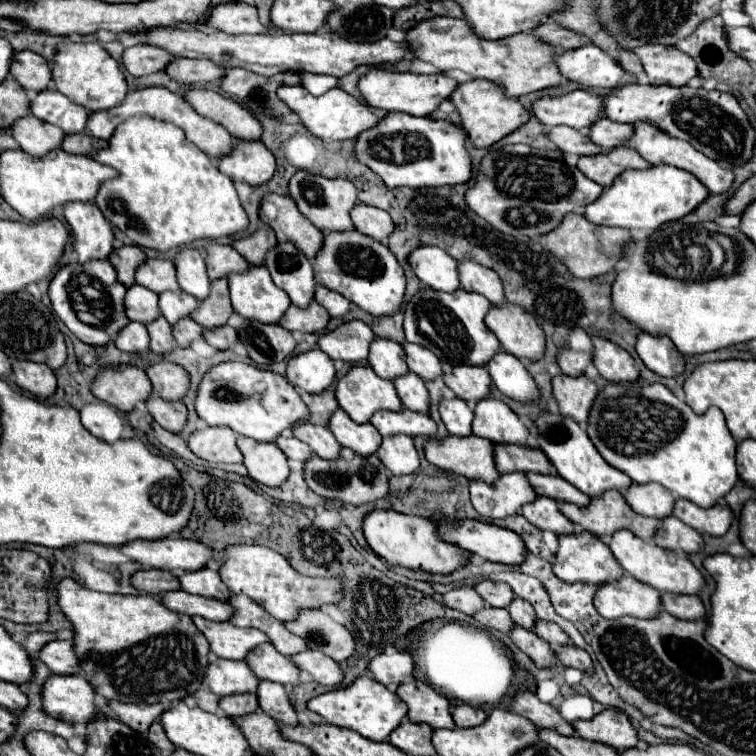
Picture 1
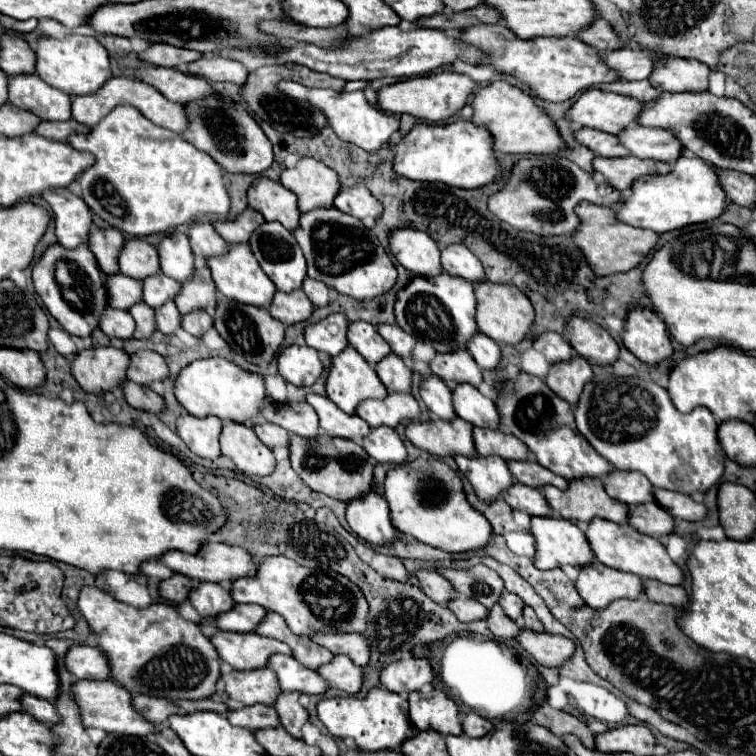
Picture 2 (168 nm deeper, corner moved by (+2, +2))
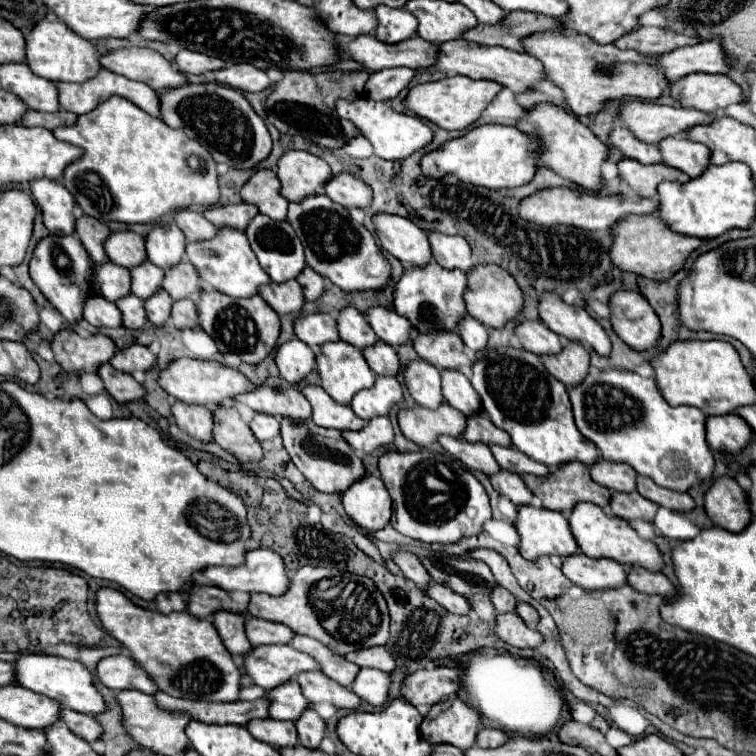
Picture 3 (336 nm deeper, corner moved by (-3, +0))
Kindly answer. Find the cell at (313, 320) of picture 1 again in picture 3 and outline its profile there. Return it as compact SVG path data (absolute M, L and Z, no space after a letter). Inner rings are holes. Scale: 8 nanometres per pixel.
M288 280L284 284L268 284L260 288L260 296L272 306L272 310L276 310L280 316L282 314L292 314L292 312L300 312L306 298L304 292L300 288L300 284L296 280Z

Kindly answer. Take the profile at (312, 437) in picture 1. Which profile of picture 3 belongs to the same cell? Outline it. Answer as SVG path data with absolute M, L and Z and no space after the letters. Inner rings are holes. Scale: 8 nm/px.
M264 384L248 394L236 396L236 400L248 404L256 412L282 416L292 422L304 422L312 418L312 408L308 400L296 388L270 388Z

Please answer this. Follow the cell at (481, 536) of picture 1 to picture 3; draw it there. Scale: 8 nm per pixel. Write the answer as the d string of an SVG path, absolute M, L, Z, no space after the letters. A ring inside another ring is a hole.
M430 450L410 454L388 452L378 466L394 502L392 526L404 536L428 544L454 544L456 540L478 536L486 520L492 518L484 486L452 456Z

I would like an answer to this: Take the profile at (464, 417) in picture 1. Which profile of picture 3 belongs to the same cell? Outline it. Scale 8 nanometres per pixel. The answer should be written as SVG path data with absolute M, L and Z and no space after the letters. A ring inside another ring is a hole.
M414 360L404 368L406 376L406 386L412 394L412 398L430 410L436 410L442 406L444 396L442 396L442 374L438 368L424 360Z

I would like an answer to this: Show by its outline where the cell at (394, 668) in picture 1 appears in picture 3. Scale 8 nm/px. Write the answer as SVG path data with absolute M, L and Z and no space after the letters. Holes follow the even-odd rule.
M436 666L436 668L422 668L414 674L406 676L406 680L400 684L400 692L404 700L410 704L436 704L446 696L454 696L460 688L460 676L456 668Z

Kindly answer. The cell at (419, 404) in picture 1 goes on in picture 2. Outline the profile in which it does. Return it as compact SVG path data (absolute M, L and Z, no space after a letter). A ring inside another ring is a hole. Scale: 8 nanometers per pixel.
M387 354L387 358L379 360L375 372L389 392L411 392L411 370L397 354Z

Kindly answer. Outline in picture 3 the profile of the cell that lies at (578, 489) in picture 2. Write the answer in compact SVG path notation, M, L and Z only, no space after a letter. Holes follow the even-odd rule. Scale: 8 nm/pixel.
M570 462L570 464L564 464L560 468L554 468L548 478L522 474L522 480L528 484L528 488L534 492L534 496L538 496L542 500L544 508L556 510L556 512L570 512L578 502L592 502L600 508L608 508L610 498L612 498L608 488L604 488L592 480L590 470L582 462Z

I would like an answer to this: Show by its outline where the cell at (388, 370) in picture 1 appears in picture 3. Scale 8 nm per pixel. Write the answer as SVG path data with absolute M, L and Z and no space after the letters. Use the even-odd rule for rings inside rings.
M344 308L340 312L338 320L338 332L340 338L360 350L370 348L372 344L378 342L376 332L372 332L372 328L368 328L368 320L364 318L364 314L360 314L356 308Z

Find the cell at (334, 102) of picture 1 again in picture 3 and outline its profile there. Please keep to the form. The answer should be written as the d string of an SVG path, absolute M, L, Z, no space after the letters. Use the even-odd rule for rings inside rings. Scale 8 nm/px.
M360 98L360 100L336 100L336 112L350 120L358 132L370 140L374 146L374 154L384 160L402 160L408 158L414 150L426 146L432 140L432 130L414 114L394 112L386 102L376 102L372 98Z

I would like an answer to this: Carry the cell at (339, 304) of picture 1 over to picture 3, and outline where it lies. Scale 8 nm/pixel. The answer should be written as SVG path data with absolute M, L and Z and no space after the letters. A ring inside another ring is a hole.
M304 268L304 272L300 272L300 276L296 278L300 284L302 284L302 290L304 290L304 296L308 300L316 300L322 296L324 292L324 278L320 274L316 274L312 268Z

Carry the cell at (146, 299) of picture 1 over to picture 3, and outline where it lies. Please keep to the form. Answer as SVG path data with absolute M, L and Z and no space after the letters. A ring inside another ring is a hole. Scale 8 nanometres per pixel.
M106 262L102 266L94 266L92 272L92 288L96 294L104 296L110 302L116 302L130 294L132 276L126 268L120 268L112 262Z

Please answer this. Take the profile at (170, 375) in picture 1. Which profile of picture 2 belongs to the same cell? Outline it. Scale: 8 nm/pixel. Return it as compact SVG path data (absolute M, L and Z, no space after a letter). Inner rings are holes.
M139 350L135 354L131 354L131 364L127 368L127 378L149 386L155 380L165 380L169 376L169 366L165 362L165 358L157 352L151 350Z

